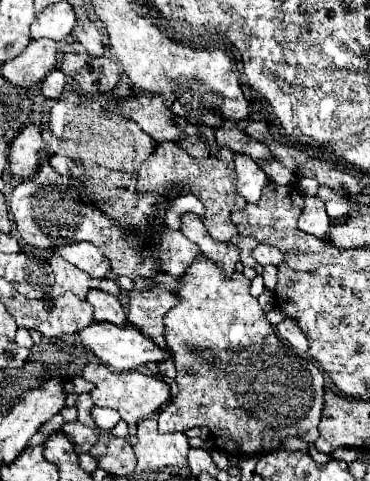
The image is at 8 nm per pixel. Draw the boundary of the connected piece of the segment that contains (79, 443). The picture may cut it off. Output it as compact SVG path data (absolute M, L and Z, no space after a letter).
M74 421L74 423L64 423L62 431L66 433L66 437L72 441L76 453L90 453L92 447L98 443L100 439L100 433L96 429L90 429L86 427L84 423L80 421Z

